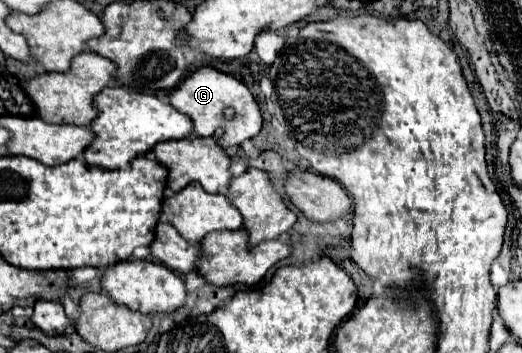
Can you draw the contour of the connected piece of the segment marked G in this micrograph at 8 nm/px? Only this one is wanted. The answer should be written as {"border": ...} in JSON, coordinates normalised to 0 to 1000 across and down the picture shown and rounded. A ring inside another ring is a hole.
{"border":[[[393,187],[393,193],[381,193],[374,198],[370,210],[362,210],[331,261],[328,261],[328,295],[370,334],[374,346],[374,380],[377,385],[404,385],[416,363],[427,363],[431,380],[427,391],[420,397],[423,414],[439,419],[439,414],[458,414],[462,402],[469,397],[481,397],[496,380],[500,357],[504,357],[504,334],[500,334],[500,312],[496,312],[496,295],[489,289],[485,266],[477,261],[477,249],[439,215],[439,210],[427,210],[404,187]],[[431,306],[446,306],[446,329],[435,334],[427,317]]]}

